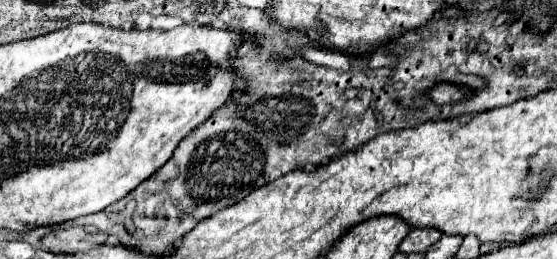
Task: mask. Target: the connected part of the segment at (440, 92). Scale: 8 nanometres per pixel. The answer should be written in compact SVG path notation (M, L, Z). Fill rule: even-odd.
M442 82L442 84L438 84L438 86L434 86L434 88L430 90L432 100L438 102L438 104L446 104L446 102L462 100L464 94L466 94L466 88L456 86L456 84L450 84L450 82Z

